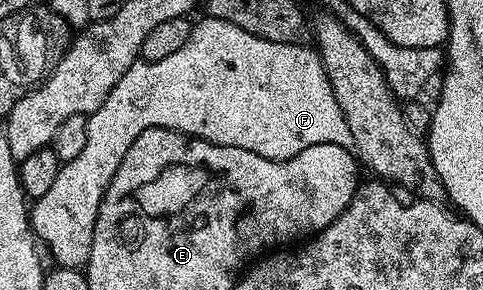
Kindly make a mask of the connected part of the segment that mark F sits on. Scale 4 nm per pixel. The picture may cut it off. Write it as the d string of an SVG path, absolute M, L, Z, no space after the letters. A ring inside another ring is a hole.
M205 16L203 20L200 22L197 20L193 24L190 31L190 39L186 39L186 43L179 51L174 51L174 55L166 55L166 59L158 59L157 61L140 59L137 60L136 64L130 66L126 71L126 75L122 75L122 79L118 79L118 83L114 83L114 87L110 91L110 95L106 95L102 107L98 107L94 112L88 114L86 147L83 149L82 155L78 155L78 159L70 159L63 162L54 185L50 187L50 191L46 191L46 195L35 198L34 204L30 209L32 231L42 242L43 248L45 250L48 248L52 252L52 257L56 260L53 262L57 266L65 269L80 269L87 266L94 223L96 222L96 216L100 210L106 187L110 187L110 179L114 179L114 171L118 171L126 151L134 143L134 139L138 139L138 135L142 135L142 131L147 129L173 129L175 133L200 137L202 140L209 141L215 145L242 147L246 151L254 151L254 155L269 157L271 161L285 161L302 151L306 151L306 147L314 147L318 143L351 146L350 127L346 127L346 119L342 115L342 107L338 107L338 99L334 99L334 91L330 87L330 79L326 75L324 65L320 62L320 54L316 52L315 48L309 47L307 44L287 45L286 43L267 41L258 35L250 35L250 31L242 31L242 27L234 27L234 23L226 23L222 19Z

